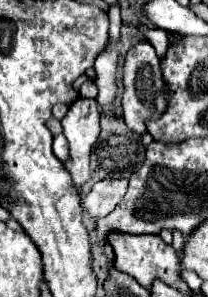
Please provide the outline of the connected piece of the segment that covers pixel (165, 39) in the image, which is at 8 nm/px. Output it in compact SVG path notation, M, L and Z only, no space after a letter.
M139 24L137 28L145 32L145 36L149 38L149 42L157 48L159 56L167 54L167 48L169 48L169 34L167 32L163 32L163 30L147 30L147 26L143 26L143 24Z

